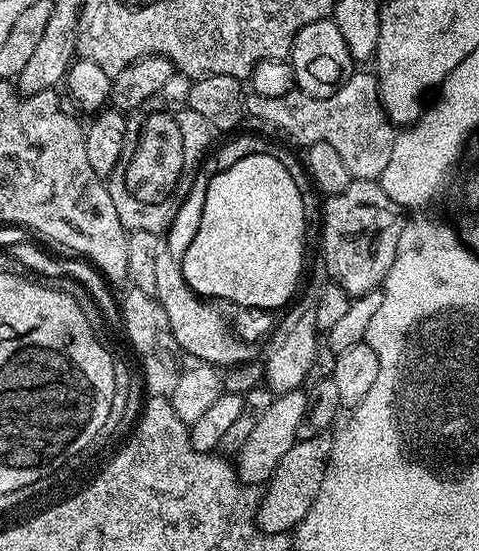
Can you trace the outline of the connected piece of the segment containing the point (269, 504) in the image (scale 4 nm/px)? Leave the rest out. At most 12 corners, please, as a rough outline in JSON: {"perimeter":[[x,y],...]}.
{"perimeter":[[298,439],[257,505],[264,535],[292,532],[323,485],[330,446]]}

